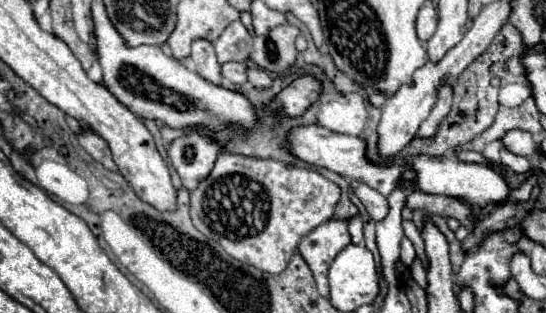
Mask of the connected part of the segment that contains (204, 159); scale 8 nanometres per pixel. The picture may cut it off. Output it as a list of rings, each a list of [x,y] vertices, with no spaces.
[[[191,131],[189,135],[175,139],[169,147],[169,159],[179,173],[183,187],[193,191],[199,181],[203,181],[217,159],[221,145],[203,137],[199,131]]]

